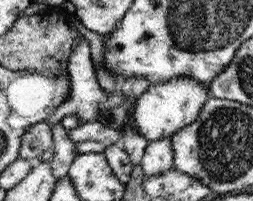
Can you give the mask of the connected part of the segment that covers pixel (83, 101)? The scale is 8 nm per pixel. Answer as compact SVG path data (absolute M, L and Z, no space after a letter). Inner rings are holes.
M84 36L70 55L67 71L71 79L71 92L62 106L47 119L49 125L61 123L67 115L77 115L80 123L93 122L101 114L100 103L109 96L98 84L90 57L90 46Z

